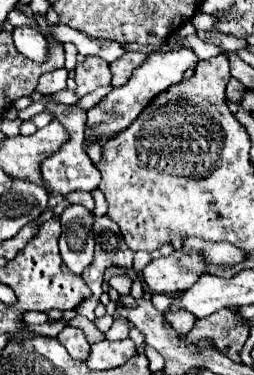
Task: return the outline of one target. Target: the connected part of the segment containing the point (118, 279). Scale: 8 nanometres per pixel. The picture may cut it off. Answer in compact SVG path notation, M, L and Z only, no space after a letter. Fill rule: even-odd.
M114 275L110 281L108 281L110 287L114 287L120 295L128 295L130 293L130 287L132 287L132 279L128 275Z

